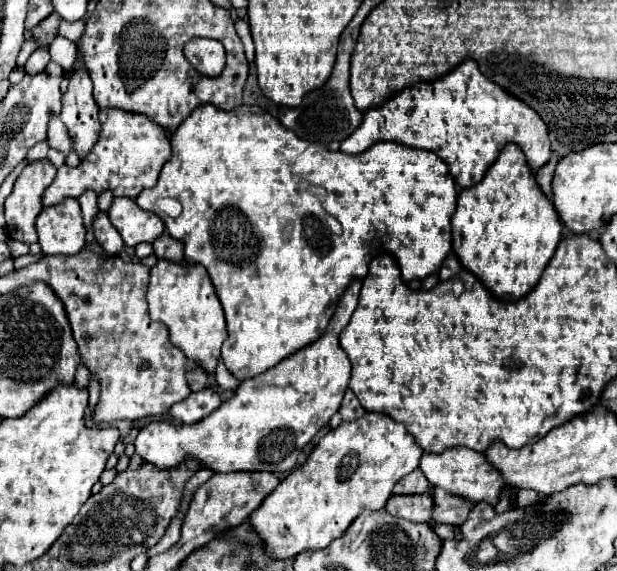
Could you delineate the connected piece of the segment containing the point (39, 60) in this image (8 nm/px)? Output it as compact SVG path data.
M36 49L36 51L30 55L30 59L26 61L24 71L26 71L28 75L36 75L38 71L44 71L44 69L46 69L46 63L48 63L48 61L50 61L48 49Z

